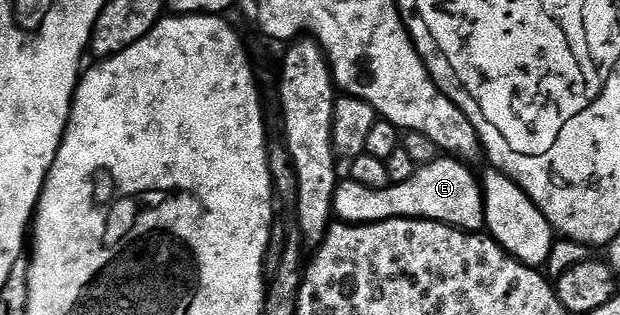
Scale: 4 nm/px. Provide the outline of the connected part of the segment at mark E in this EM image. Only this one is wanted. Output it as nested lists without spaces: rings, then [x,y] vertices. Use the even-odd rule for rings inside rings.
[[[441,156],[429,165],[419,166],[406,183],[390,184],[384,189],[371,189],[351,179],[341,180],[336,187],[332,212],[337,222],[345,225],[377,225],[390,219],[437,221],[453,229],[480,231],[484,224],[484,190],[479,176],[454,157]]]

